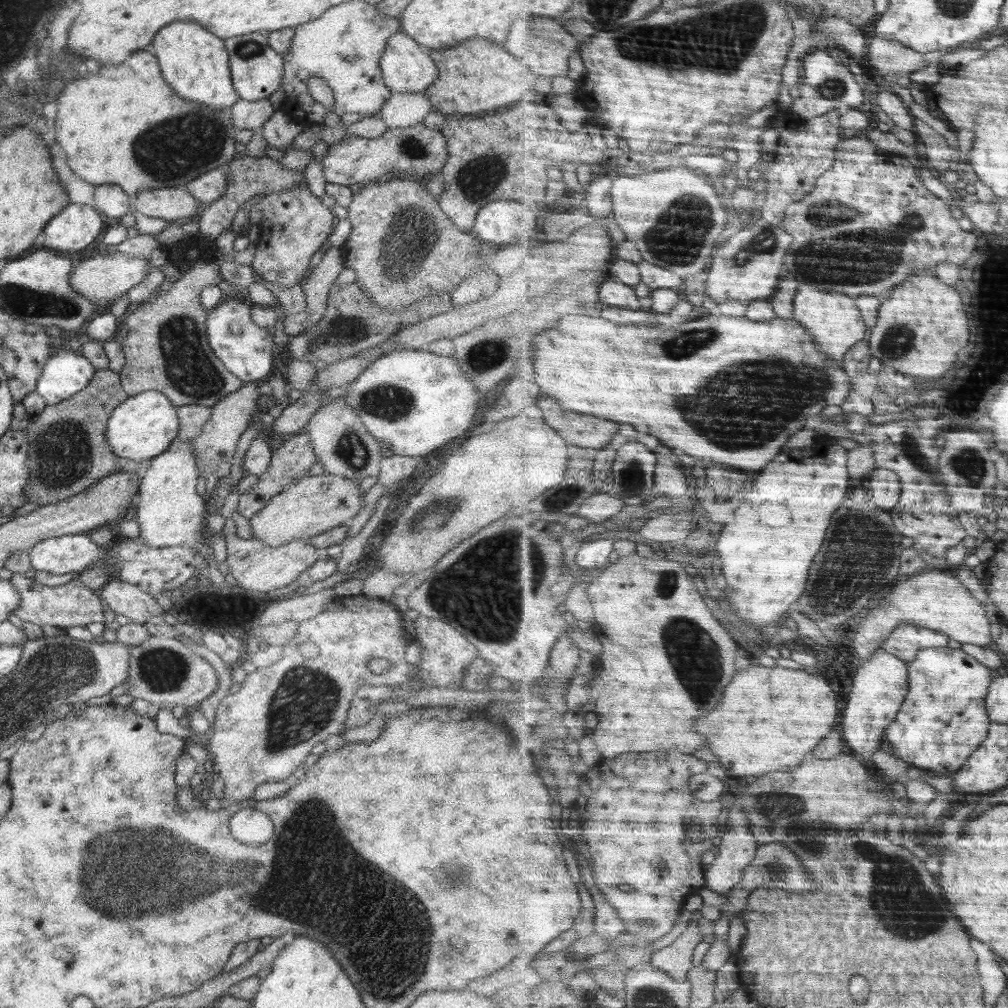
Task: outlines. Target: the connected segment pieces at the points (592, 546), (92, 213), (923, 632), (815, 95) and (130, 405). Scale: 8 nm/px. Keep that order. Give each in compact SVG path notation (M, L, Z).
M600 534L602 538L598 540L586 541L580 545L577 552L575 562L580 568L592 570L594 568L606 568L610 563L610 556L616 556L614 551L614 542L612 538L604 538L604 536L613 536L612 534Z
M68 204L44 228L42 244L46 250L78 252L95 242L102 232L102 218L94 207Z
M902 624L885 641L883 648L897 654L906 662L916 660L918 653L924 649L941 649L950 644L951 636L944 632L916 626L916 624Z
M828 46L819 48L803 60L801 79L802 82L799 86L801 96L794 100L793 112L803 119L812 120L836 109L845 111L867 107L866 94L862 90L863 86L856 82L846 61L839 59L834 50Z
M147 390L127 397L113 411L106 424L106 441L119 457L137 463L166 452L178 436L180 421L176 407L157 390Z

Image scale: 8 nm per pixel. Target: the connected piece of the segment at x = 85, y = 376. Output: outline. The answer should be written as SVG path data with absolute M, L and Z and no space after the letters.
M60 350L58 354L52 354L44 364L35 391L48 406L58 404L86 388L96 369L80 354Z

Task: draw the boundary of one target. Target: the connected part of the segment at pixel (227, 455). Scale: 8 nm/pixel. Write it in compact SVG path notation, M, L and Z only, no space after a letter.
M257 382L248 383L242 388L238 388L236 392L230 392L224 398L220 399L211 410L210 418L201 427L201 434L190 439L192 444L192 454L196 458L196 466L199 476L207 478L210 475L222 478L229 476L231 464L229 463L236 452L236 443L240 435L251 424L250 416L252 414L262 414L265 402L258 394Z

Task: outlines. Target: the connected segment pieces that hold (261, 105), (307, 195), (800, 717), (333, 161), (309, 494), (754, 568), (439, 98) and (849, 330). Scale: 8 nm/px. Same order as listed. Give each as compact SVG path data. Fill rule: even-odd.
M238 98L229 110L232 114L232 122L238 131L245 128L257 132L274 114L272 102L268 98L262 98L256 102Z
M307 183L266 194L256 204L256 210L262 211L263 220L258 225L260 237L255 243L256 254L251 266L264 281L282 289L300 285L312 272L310 258L331 236L337 219L329 208L322 206L320 197L310 192Z
M752 664L748 670L738 672L738 678L730 684L726 698L722 698L722 706L714 710L712 716L700 720L698 732L710 738L710 748L726 770L730 770L731 780L760 776L774 770L796 768L804 762L804 758L826 738L838 718L838 695L830 682L822 676L814 676L807 670L788 669L784 667L766 667Z
M423 122L408 128L390 128L378 137L362 133L361 136L344 134L336 144L329 144L327 156L322 159L322 172L327 182L350 186L350 184L366 185L385 178L388 172L394 177L404 176L425 181L429 176L437 174L446 164L448 149L446 137L438 129L428 128Z
M326 472L312 476L308 474L282 489L250 518L253 538L272 546L280 546L294 539L308 540L335 526L349 524L362 508L360 499L358 484L344 476Z
M819 438L816 442L804 448L796 448L792 452L804 452L804 456L810 456L814 462L812 474L804 472L804 464L796 460L786 460L788 454L780 454L780 460L772 462L764 474L756 482L756 490L752 490L746 504L742 504L736 512L736 522L730 526L724 526L723 532L717 543L717 551L722 552L724 558L724 574L730 582L730 588L734 594L730 594L730 602L738 616L756 630L765 630L770 624L783 625L790 608L796 606L806 592L809 585L810 568L814 564L814 558L818 556L820 548L824 546L826 532L830 528L830 522L834 514L840 510L848 496L850 488L850 470L848 470L848 458L850 450L838 444L831 444L828 438Z
M468 38L458 46L444 50L429 49L426 52L438 68L438 77L424 93L430 100L432 110L440 111L446 116L488 113L489 110L508 106L516 100L532 102L536 100L536 94L544 94L544 85L538 80L532 62L530 68L524 68L522 62L518 62L502 46L486 38Z
M800 285L800 294L796 297L796 314L798 322L806 326L810 334L814 334L817 348L836 362L845 362L845 357L862 342L868 334L865 316L858 306L858 300L838 292L824 292L814 286Z

